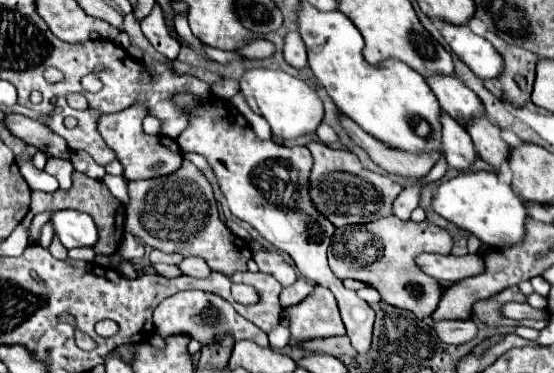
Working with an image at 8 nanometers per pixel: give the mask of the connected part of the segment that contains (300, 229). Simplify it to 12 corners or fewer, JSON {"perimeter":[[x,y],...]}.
{"perimeter":[[224,99],[176,103],[230,211],[334,293],[352,347],[374,311],[328,267],[312,153],[260,141]]}

